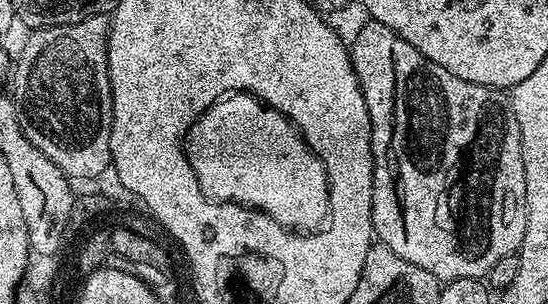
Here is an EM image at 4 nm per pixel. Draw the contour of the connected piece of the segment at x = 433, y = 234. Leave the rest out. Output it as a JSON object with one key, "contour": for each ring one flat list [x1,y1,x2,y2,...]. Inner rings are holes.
{"contour":[[369,21,362,32,350,43,352,67,356,78,360,82,360,91,366,100,366,108,372,125,372,167,374,168,374,196,372,197,372,229,375,237,390,252,398,252,402,260,410,260,410,264,418,264,430,276,434,276,441,283,447,284,459,278,483,279,502,256,517,253,526,236,526,176,524,175,524,157,520,151,520,133,518,124,512,115,509,99,504,98,499,89,482,84,470,84,470,80,462,80,446,68,434,64,418,48,411,46,402,36,398,36,386,24]]}

